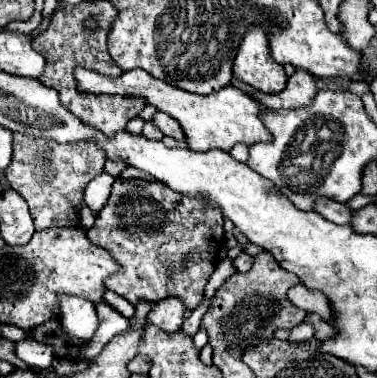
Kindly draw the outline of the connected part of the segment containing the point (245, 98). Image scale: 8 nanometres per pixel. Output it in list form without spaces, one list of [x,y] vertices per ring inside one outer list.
[[[76,69],[74,71],[76,81],[78,81],[78,89],[86,91],[86,93],[108,93],[108,95],[144,95],[146,103],[158,107],[158,111],[164,111],[168,115],[172,115],[174,119],[180,121],[184,133],[186,133],[186,147],[192,151],[210,151],[210,149],[222,149],[222,151],[230,151],[232,145],[236,143],[258,143],[258,141],[270,141],[270,133],[266,131],[266,127],[262,125],[262,121],[258,119],[258,113],[264,109],[260,107],[260,103],[256,103],[250,95],[246,95],[244,91],[228,85],[224,89],[220,89],[218,93],[210,93],[210,95],[194,95],[188,91],[182,91],[178,87],[172,87],[156,77],[152,77],[150,73],[146,73],[144,69],[132,69],[128,73],[122,73],[120,77],[112,79],[112,77],[104,77],[100,73],[88,71],[88,69]]]

